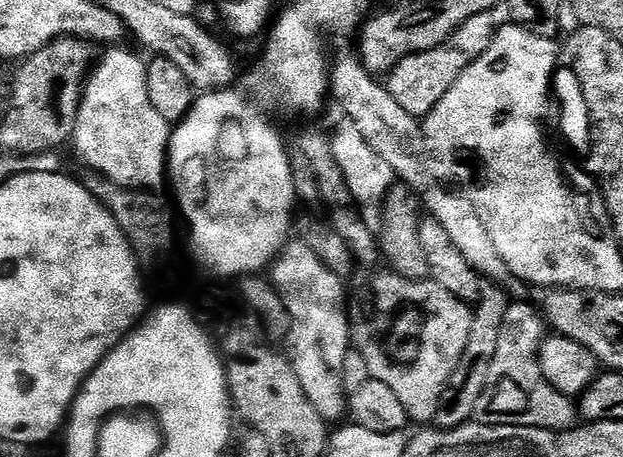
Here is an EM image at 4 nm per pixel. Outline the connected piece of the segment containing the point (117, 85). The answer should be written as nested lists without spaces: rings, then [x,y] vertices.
[[[107,49],[103,60],[90,72],[83,89],[83,98],[79,100],[79,112],[75,118],[75,130],[69,143],[75,146],[75,155],[94,174],[102,175],[110,183],[132,189],[159,189],[169,175],[167,166],[167,145],[171,142],[172,124],[167,123],[150,104],[146,88],[146,62],[138,59],[131,51]]]

